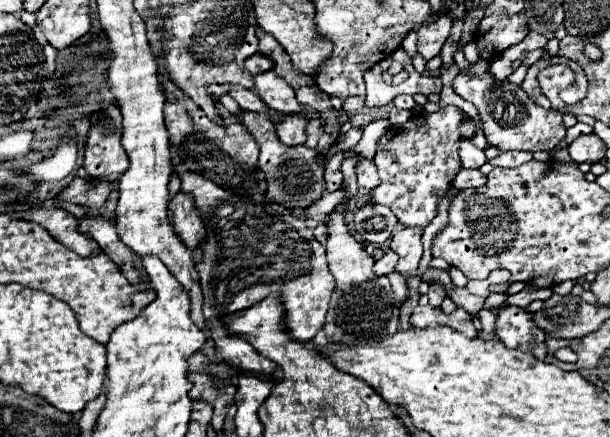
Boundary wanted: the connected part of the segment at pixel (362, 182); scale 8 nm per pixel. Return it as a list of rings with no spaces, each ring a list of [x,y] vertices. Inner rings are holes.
[[[353,153],[353,157],[357,157],[357,183],[363,189],[373,189],[379,185],[379,175],[377,175],[377,167],[373,163],[373,159],[367,159],[359,153]]]

